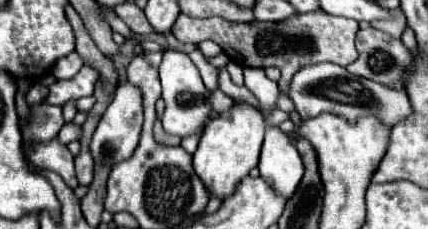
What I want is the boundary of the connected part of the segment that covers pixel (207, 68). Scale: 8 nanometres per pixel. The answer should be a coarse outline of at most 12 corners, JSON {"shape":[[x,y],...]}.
{"shape":[[199,50],[189,56],[209,90],[219,88],[219,68]]}

